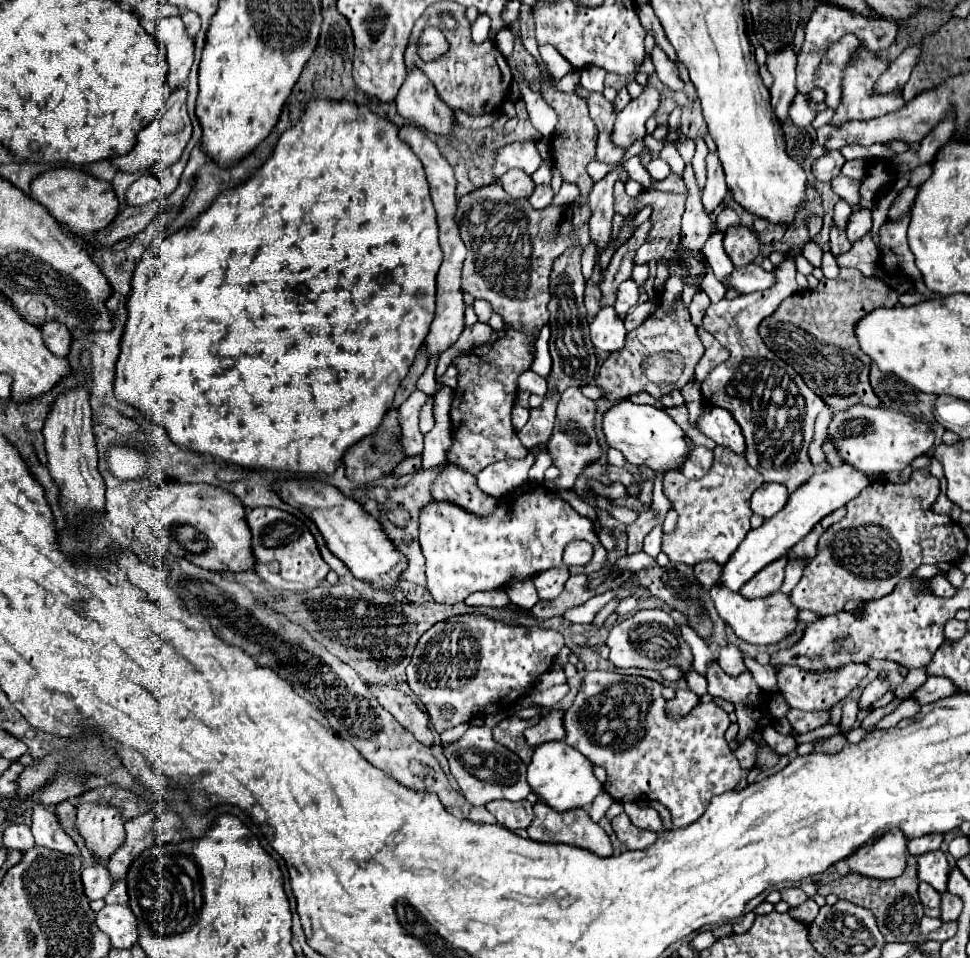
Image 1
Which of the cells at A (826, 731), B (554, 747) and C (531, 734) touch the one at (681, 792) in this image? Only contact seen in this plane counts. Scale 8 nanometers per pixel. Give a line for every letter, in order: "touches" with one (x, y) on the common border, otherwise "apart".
A: apart
B: touches (579, 751)
C: touches (563, 725)

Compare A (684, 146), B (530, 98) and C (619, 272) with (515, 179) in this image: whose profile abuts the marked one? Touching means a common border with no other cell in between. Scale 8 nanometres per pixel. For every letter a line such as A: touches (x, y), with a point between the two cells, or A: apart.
A: apart
B: apart
C: apart

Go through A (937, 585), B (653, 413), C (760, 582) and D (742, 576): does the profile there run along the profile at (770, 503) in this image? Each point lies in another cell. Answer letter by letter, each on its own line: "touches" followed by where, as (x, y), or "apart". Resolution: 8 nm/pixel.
A: apart
B: apart
C: apart
D: touches (781, 510)

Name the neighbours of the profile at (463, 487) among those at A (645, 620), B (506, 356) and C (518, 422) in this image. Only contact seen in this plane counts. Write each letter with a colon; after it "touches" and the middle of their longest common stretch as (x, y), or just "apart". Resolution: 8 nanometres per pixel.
A: apart
B: touches (462, 468)
C: apart

